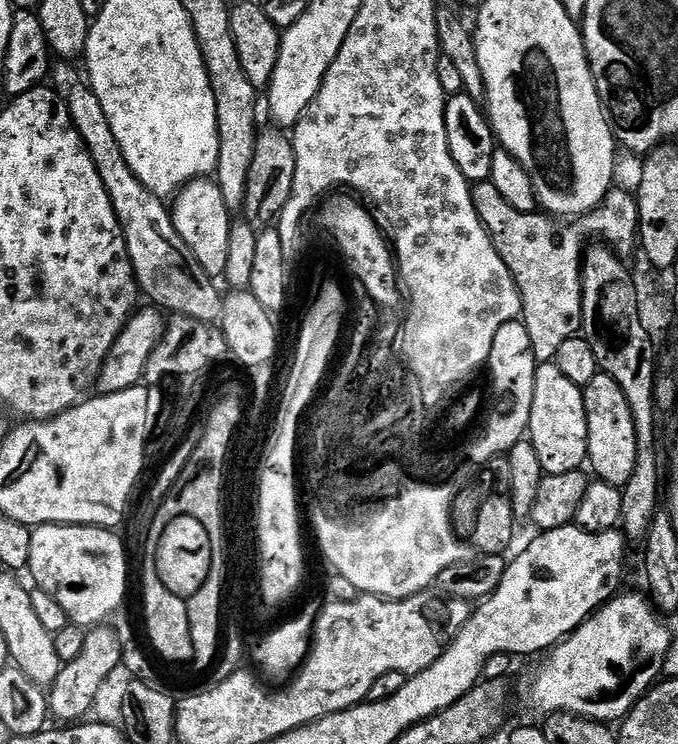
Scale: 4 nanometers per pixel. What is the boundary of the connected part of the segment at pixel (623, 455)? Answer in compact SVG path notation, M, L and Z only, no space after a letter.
M604 371L597 372L590 382L583 385L584 405L586 406L586 418L588 419L588 459L587 463L592 464L596 471L595 479L605 484L612 484L614 487L623 489L626 482L630 482L630 474L634 474L634 466L638 458L638 442L634 430L634 418L630 414L630 402L626 402L626 394L622 394L622 386L614 382Z

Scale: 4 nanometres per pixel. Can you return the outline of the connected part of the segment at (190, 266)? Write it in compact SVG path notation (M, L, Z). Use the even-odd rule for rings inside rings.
M57 65L52 72L55 89L62 93L71 120L83 138L88 153L106 194L110 194L110 202L114 206L114 214L118 218L120 228L124 231L124 241L130 254L132 269L136 275L136 282L141 293L149 296L151 303L157 309L169 308L169 313L178 316L193 316L196 320L216 322L220 319L222 307L222 292L215 288L213 277L206 275L198 258L182 242L178 230L172 221L169 205L161 197L155 196L149 188L142 186L142 182L130 170L129 164L118 146L117 138L110 129L109 119L98 96L92 87L82 78L80 80L71 65Z

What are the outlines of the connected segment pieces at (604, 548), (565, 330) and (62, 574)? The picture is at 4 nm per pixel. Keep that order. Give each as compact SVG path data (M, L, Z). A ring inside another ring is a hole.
M575 523L536 534L517 554L516 561L509 563L498 590L473 611L438 662L405 679L398 692L398 702L404 700L404 718L410 714L414 718L418 712L429 714L428 710L436 706L454 706L458 698L481 683L487 660L496 654L506 652L519 657L547 653L571 636L593 612L603 608L621 591L624 544L625 537L619 531L587 532L585 528L577 528ZM426 688L440 688L442 692L436 696L438 692L424 692Z
M491 182L473 183L471 190L478 218L520 292L522 321L529 331L537 361L555 361L562 342L577 335L584 322L584 291L580 285L582 245L588 231L604 230L604 212L594 209L570 223L561 222L539 211L514 210Z
M41 524L32 528L30 538L30 562L27 571L36 579L35 587L50 594L62 606L71 622L92 620L96 626L101 625L111 612L120 608L124 595L128 592L128 556L124 553L125 541L116 537L115 531L107 528L94 528L82 524Z

